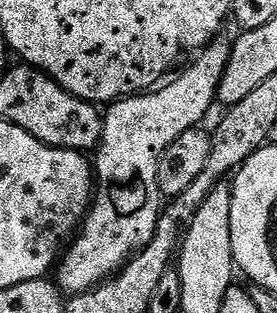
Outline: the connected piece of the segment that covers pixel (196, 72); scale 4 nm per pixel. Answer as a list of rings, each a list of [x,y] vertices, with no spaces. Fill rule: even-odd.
[[[217,36],[193,57],[196,59],[173,82],[165,81],[159,88],[122,98],[103,111],[100,145],[94,151],[92,204],[54,274],[65,295],[85,294],[111,278],[155,236],[162,209],[158,160],[162,160],[162,152],[166,152],[182,132],[197,129],[208,109],[217,105],[218,84],[222,84],[231,51],[232,42]]]

